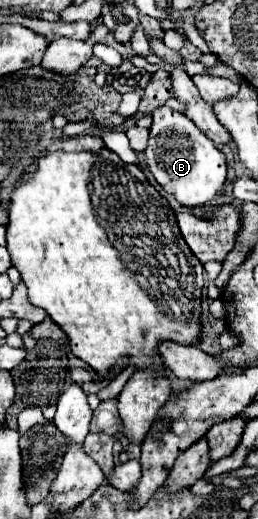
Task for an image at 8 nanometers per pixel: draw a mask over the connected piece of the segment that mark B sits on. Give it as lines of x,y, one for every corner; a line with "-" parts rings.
169,106
153,110
149,144
143,154
155,180
185,208
199,208
209,204
225,184
225,154
185,114
175,112

